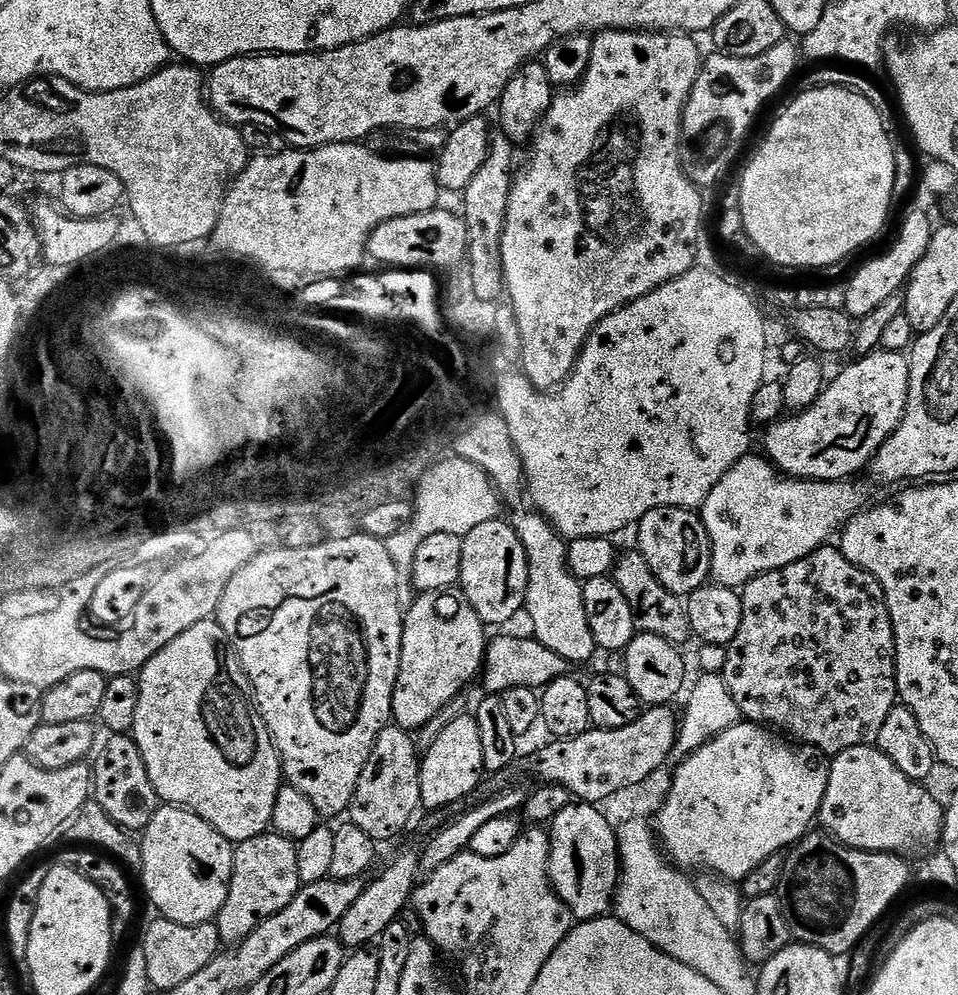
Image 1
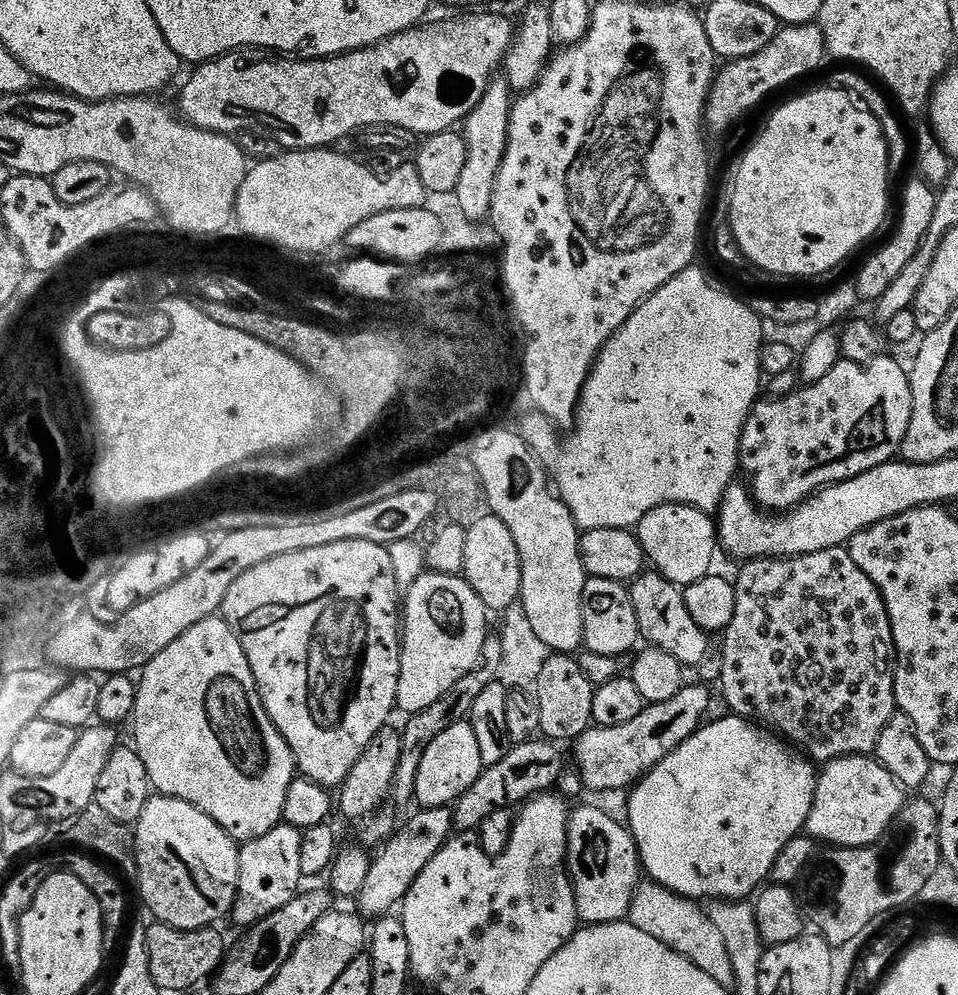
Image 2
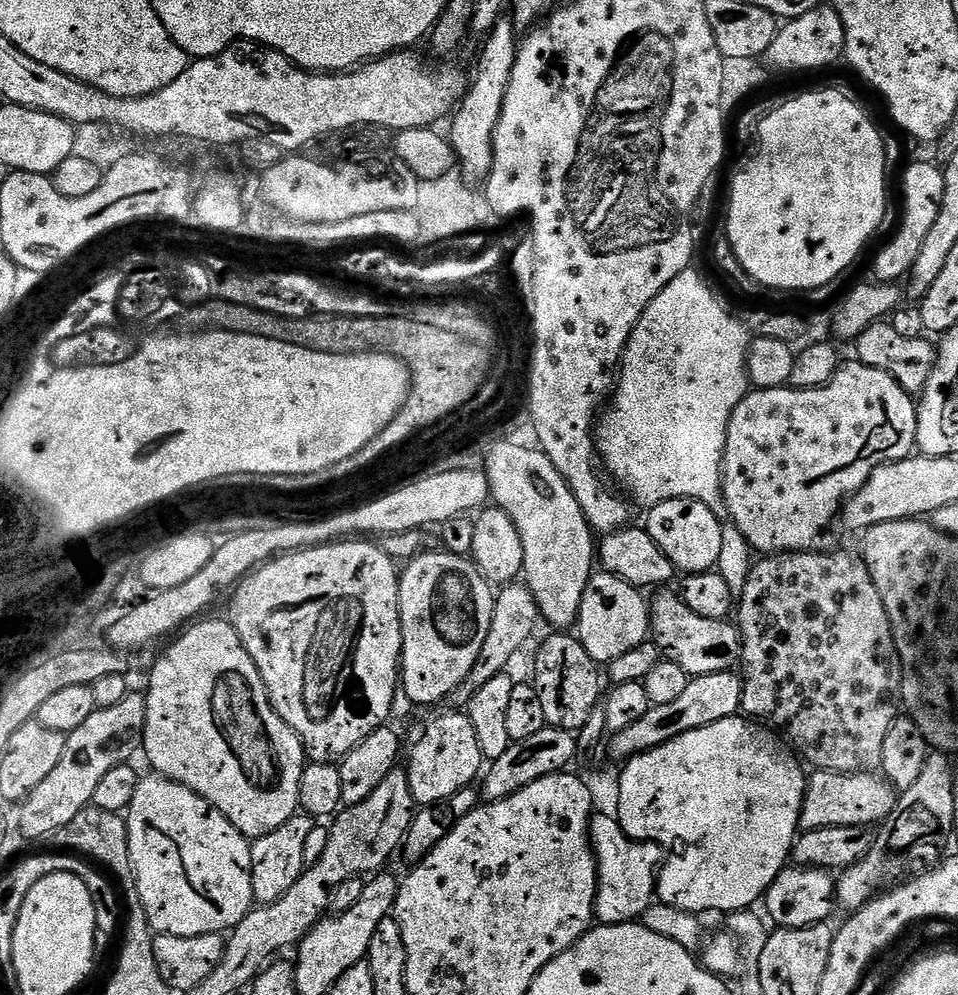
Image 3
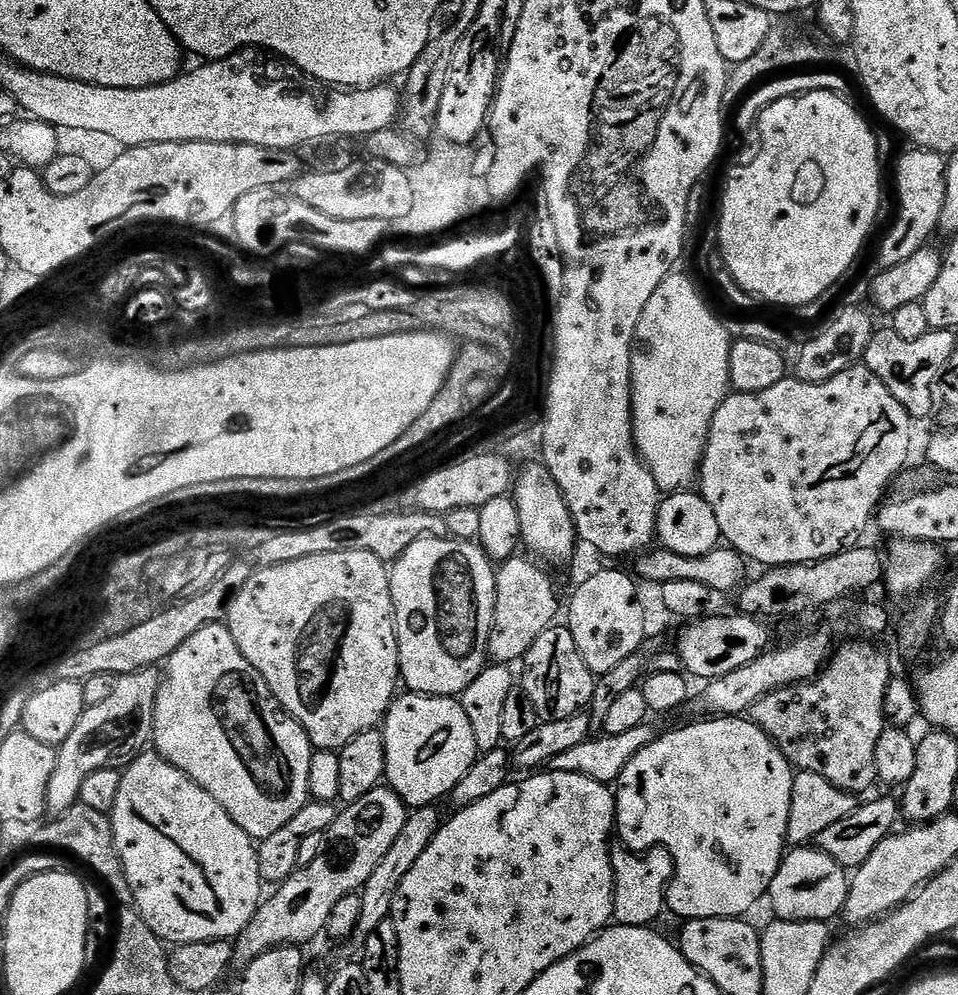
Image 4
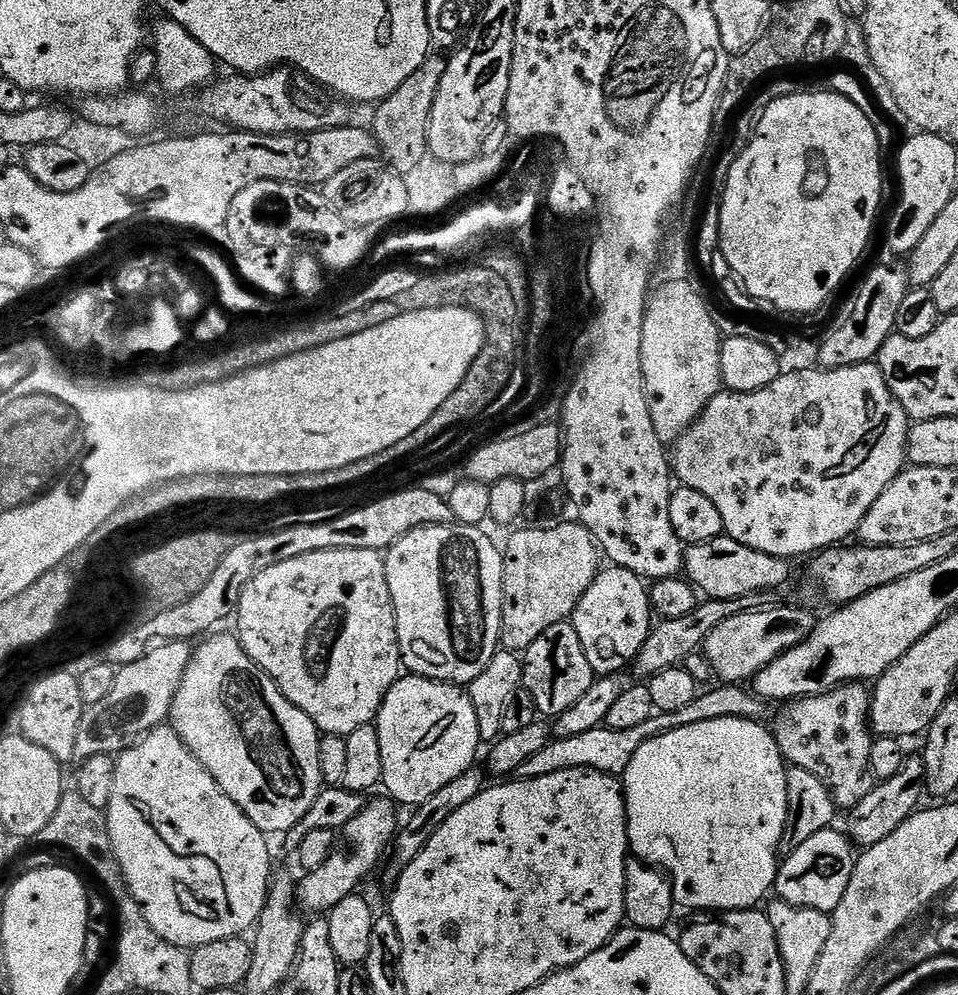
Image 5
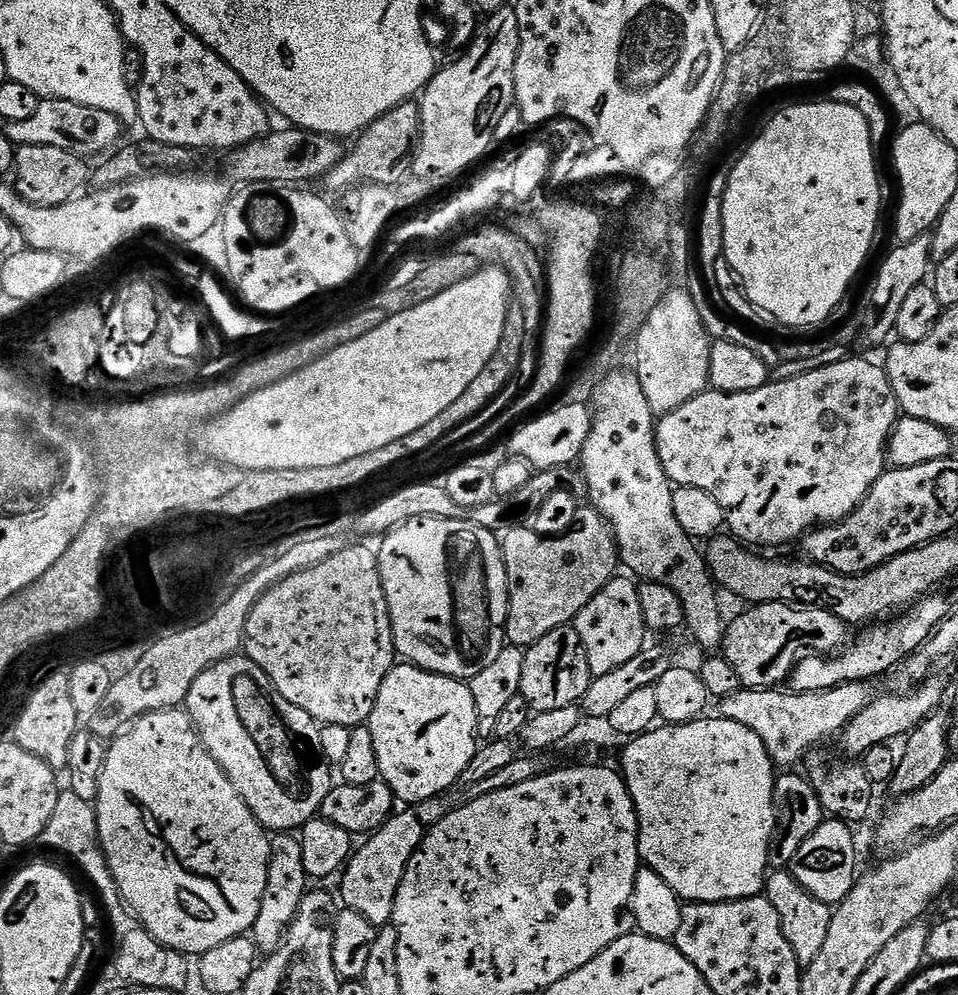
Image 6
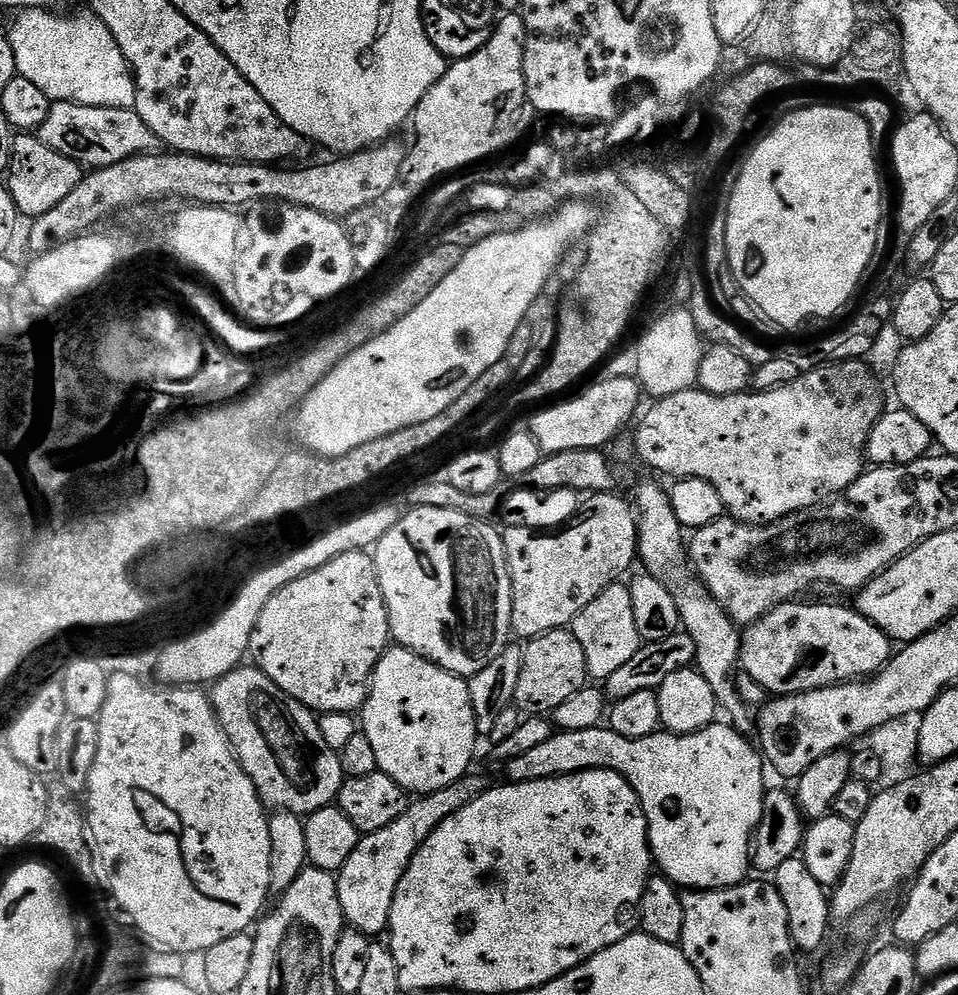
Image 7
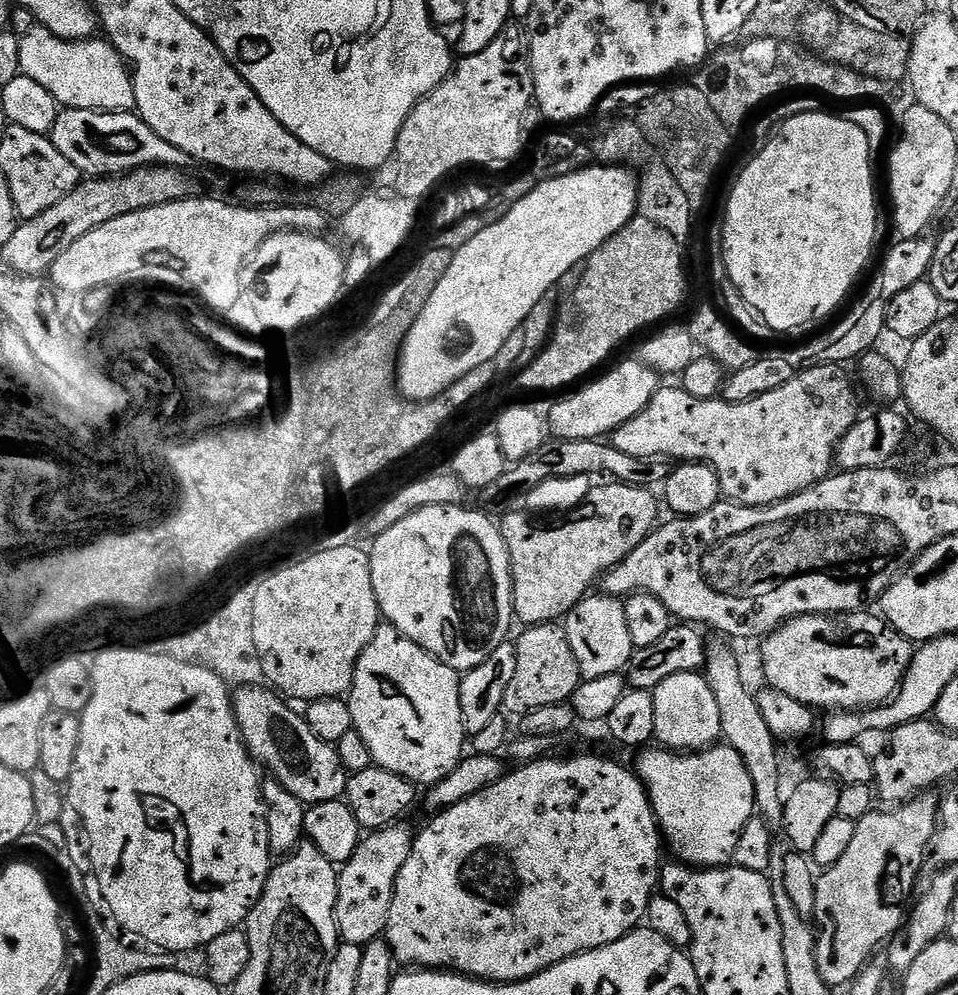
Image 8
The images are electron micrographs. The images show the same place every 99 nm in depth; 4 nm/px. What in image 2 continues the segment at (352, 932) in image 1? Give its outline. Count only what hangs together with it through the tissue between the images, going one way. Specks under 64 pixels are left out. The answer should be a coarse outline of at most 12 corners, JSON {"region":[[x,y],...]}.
{"region":[[451,807],[420,808],[375,853],[361,917],[403,905],[453,835]]}

